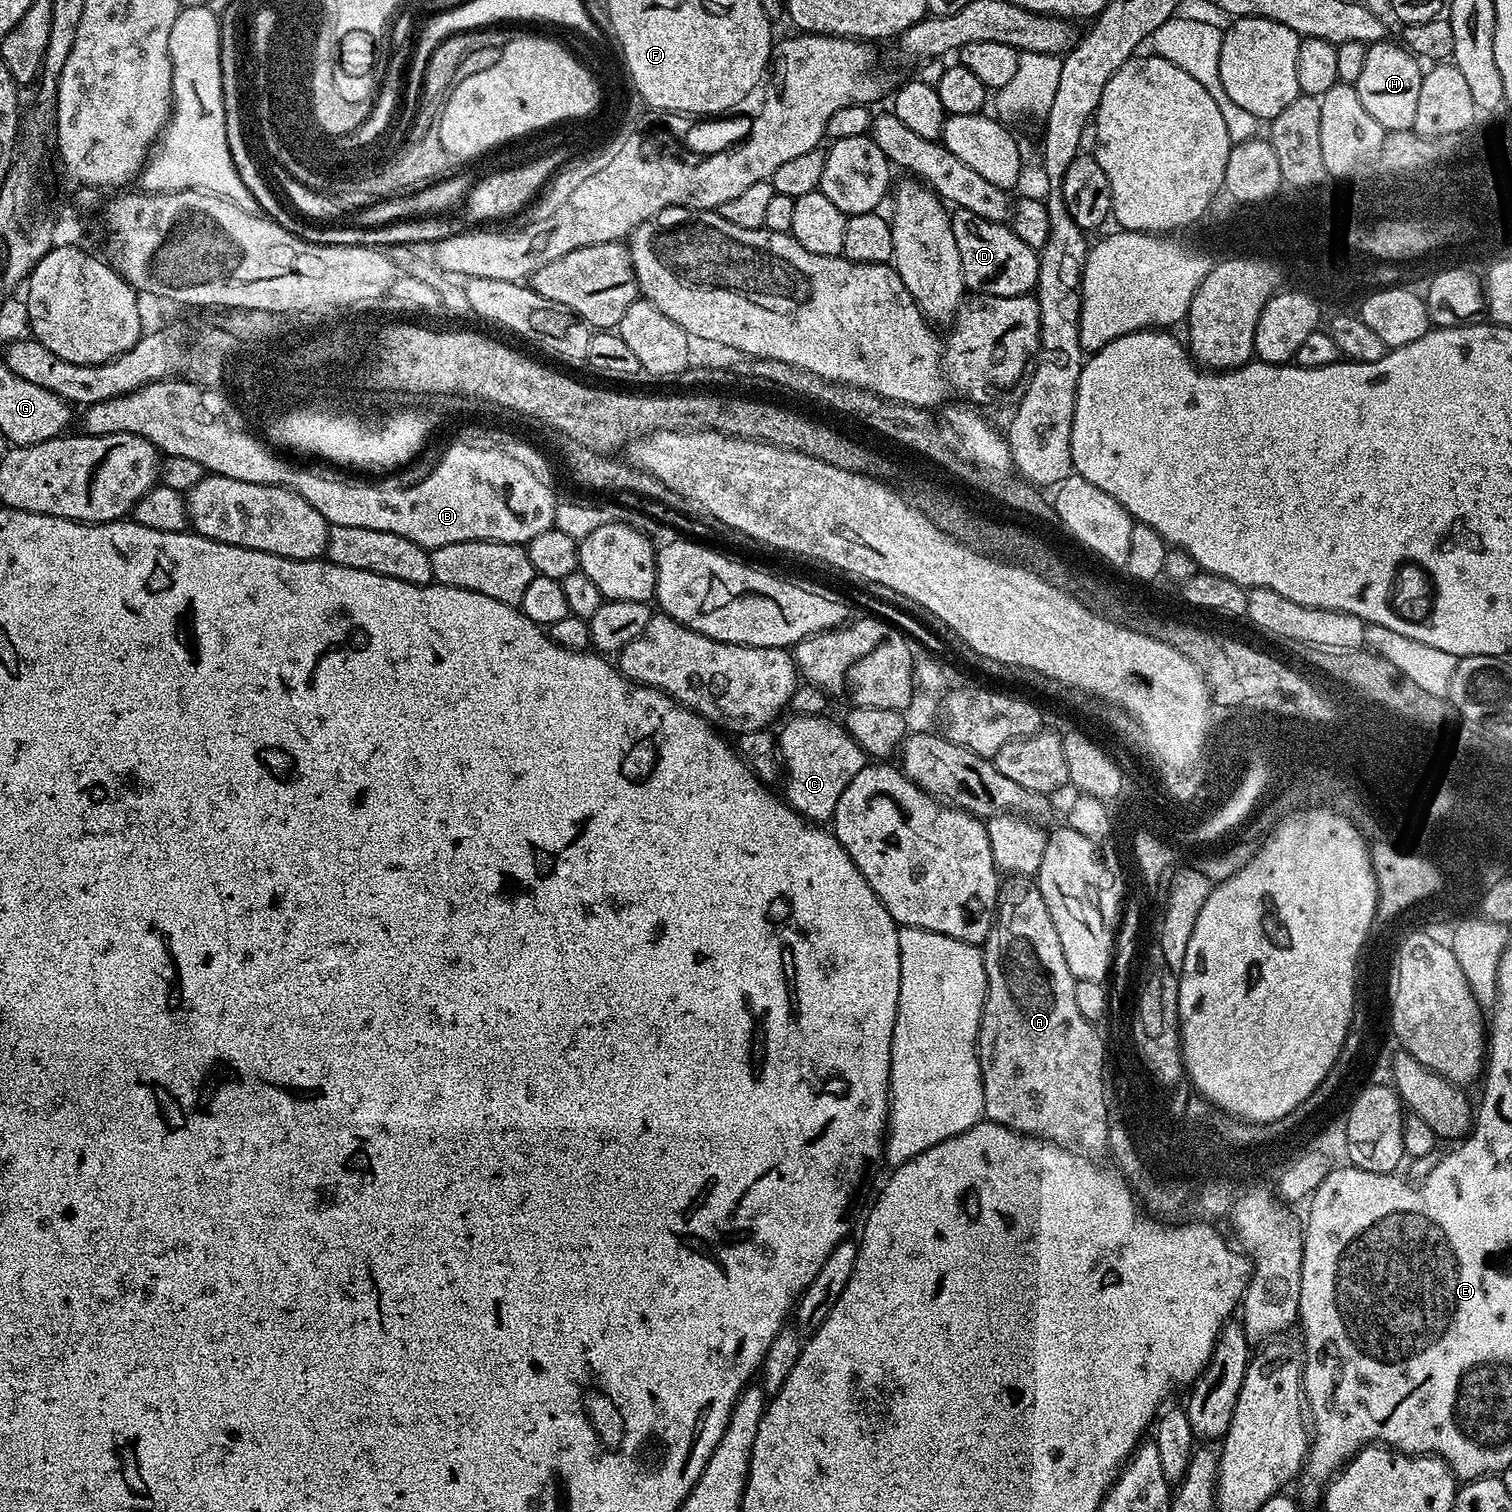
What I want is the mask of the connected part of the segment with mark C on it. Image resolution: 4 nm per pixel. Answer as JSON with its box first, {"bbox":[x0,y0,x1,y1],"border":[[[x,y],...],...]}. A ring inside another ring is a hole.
{"bbox":[778,715,866,822],"border":[[[793,715],[780,736],[778,732],[778,756],[784,759],[784,768],[788,771],[783,799],[804,819],[813,822],[828,822],[835,817],[842,790],[854,782],[854,774],[866,763],[866,753],[848,733],[847,727],[826,715]]]}

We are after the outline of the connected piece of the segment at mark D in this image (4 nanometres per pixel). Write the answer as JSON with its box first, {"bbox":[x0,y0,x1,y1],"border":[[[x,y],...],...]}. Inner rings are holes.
{"bbox":[950,208,1040,298],"border":[[[956,208],[951,213],[950,219],[954,230],[954,242],[958,242],[958,258],[962,262],[965,289],[972,291],[973,288],[976,291],[973,293],[980,296],[997,296],[998,298],[1023,296],[1035,289],[1040,260],[1037,249],[1022,242],[1022,238],[1018,238],[1018,234],[1014,234],[1007,223],[996,224],[993,220],[982,218],[965,208]]]}

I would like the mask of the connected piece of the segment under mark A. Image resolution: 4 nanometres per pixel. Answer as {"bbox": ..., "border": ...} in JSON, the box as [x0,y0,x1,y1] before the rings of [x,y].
{"bbox":[980,874,1106,1150],"border":[[[1019,874],[1005,879],[1000,885],[1000,899],[996,902],[996,918],[992,921],[992,929],[982,945],[984,965],[988,975],[988,993],[984,999],[984,1013],[980,1019],[980,1073],[984,1083],[984,1115],[993,1124],[1002,1124],[1022,1132],[1027,1136],[1038,1136],[1057,1144],[1075,1146],[1082,1150],[1085,1143],[1097,1144],[1104,1138],[1104,1109],[1101,1104],[1100,1077],[1106,1072],[1104,1066],[1104,1044],[1096,1033],[1097,1025],[1088,1020],[1078,1010],[1078,1001],[1074,998],[1074,986],[1077,979],[1070,966],[1066,966],[1066,954],[1062,954],[1062,942],[1058,939],[1058,930],[1054,930],[1054,918],[1050,918],[1050,910],[1046,906],[1046,898],[1042,898],[1042,890],[1035,879]]]}

